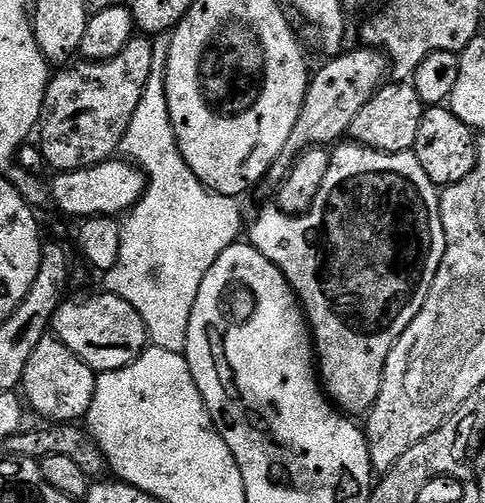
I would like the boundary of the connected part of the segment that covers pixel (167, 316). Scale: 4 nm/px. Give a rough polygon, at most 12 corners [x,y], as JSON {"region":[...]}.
{"region":[[168,48],[120,152],[145,174],[104,288],[184,354],[195,295],[242,236],[183,159]]}

